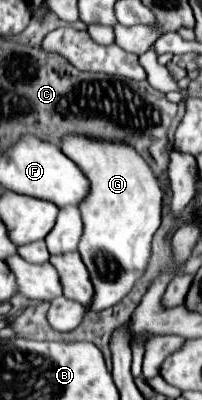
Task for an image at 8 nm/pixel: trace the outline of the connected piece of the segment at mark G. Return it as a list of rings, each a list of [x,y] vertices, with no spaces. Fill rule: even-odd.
[[[66,136],[62,142],[64,142],[62,150],[66,152],[66,156],[72,162],[76,162],[90,180],[90,194],[80,204],[80,212],[84,220],[84,234],[82,234],[78,252],[86,268],[90,270],[90,278],[96,290],[96,296],[90,308],[104,310],[124,300],[124,296],[128,296],[128,292],[136,286],[136,282],[144,276],[148,268],[150,252],[152,252],[152,238],[156,230],[160,228],[160,220],[162,220],[162,192],[150,166],[128,144],[96,142],[86,136]]]

